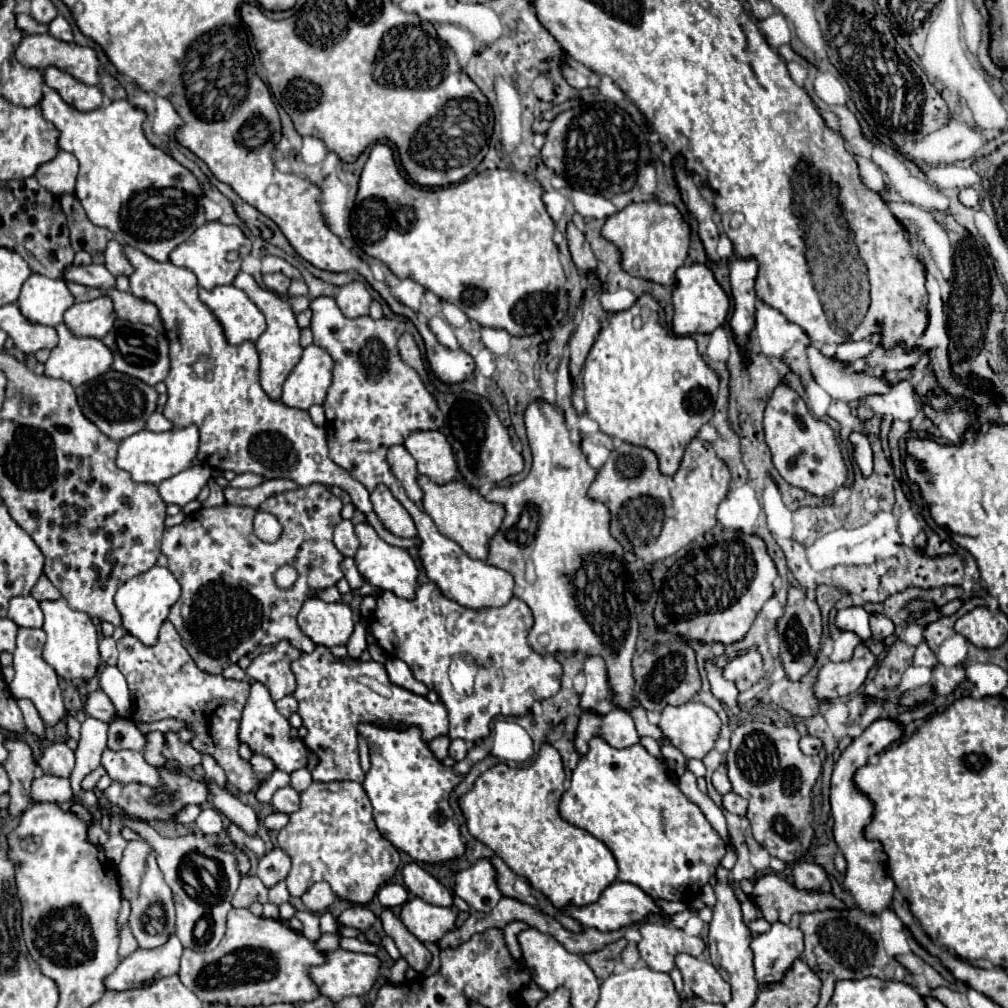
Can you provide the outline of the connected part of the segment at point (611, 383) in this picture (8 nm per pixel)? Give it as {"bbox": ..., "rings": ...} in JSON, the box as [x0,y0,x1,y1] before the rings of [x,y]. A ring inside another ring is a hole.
{"bbox":[582,294,718,476],"rings":[[[644,294],[628,310],[616,312],[610,324],[600,330],[592,350],[588,352],[582,388],[586,400],[586,412],[598,422],[600,430],[612,438],[624,442],[646,446],[660,458],[662,474],[672,476],[684,456],[686,446],[696,438],[702,424],[710,422],[714,416],[714,404],[718,396],[718,374],[702,360],[698,354],[696,340],[690,336],[676,336],[666,326],[664,308],[652,294]]]}

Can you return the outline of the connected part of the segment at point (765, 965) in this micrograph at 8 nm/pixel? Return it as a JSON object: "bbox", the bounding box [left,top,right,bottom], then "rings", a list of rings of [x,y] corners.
{"bbox":[750,922,802,982],"rings":[[[774,922],[766,934],[756,936],[750,948],[754,950],[754,968],[758,982],[778,982],[792,966],[792,962],[800,956],[802,946],[802,932],[782,922]]]}

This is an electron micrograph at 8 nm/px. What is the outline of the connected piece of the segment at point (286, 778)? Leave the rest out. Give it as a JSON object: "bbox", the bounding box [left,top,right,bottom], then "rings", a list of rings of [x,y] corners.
{"bbox":[256,770,290,802],"rings":[[[274,770],[266,778],[262,778],[262,782],[258,784],[258,788],[256,788],[258,802],[270,802],[272,800],[272,794],[278,788],[286,786],[286,784],[290,784],[290,774],[288,772],[282,772],[282,770]]]}

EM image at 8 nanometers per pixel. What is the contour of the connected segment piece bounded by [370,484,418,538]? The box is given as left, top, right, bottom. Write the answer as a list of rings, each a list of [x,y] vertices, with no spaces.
[[[380,484],[376,486],[376,490],[372,492],[372,504],[374,510],[378,514],[378,518],[384,522],[384,526],[394,534],[394,536],[402,536],[402,538],[416,538],[416,526],[412,516],[408,514],[408,510],[392,496],[390,488]]]

